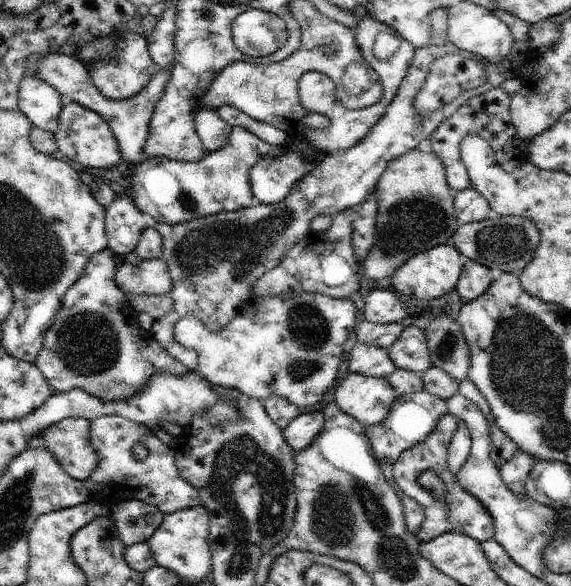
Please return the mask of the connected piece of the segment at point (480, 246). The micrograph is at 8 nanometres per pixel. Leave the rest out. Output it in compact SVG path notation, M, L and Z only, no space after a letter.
M490 216L479 222L461 224L447 243L458 249L469 260L500 273L514 272L519 275L538 249L540 232L534 222L524 216Z

